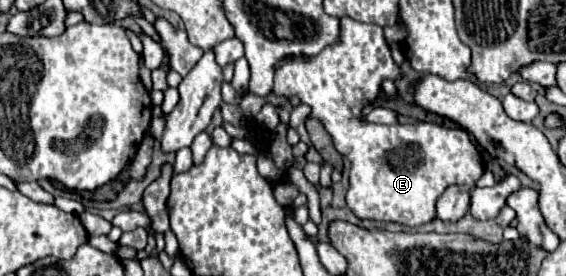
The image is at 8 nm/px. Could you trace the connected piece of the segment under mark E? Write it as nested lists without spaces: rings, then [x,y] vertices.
[[[342,18],[340,22],[340,42],[312,56],[310,62],[288,60],[274,76],[272,92],[286,100],[298,96],[300,102],[308,106],[310,94],[318,94],[312,102],[312,116],[324,124],[336,150],[352,164],[346,204],[360,220],[396,222],[412,228],[426,224],[434,220],[436,198],[450,184],[474,188],[476,180],[484,174],[484,160],[462,128],[450,128],[450,134],[440,134],[440,128],[406,128],[402,124],[378,126],[362,122],[362,106],[374,102],[382,80],[396,80],[400,68],[390,56],[380,26],[350,18]]]

